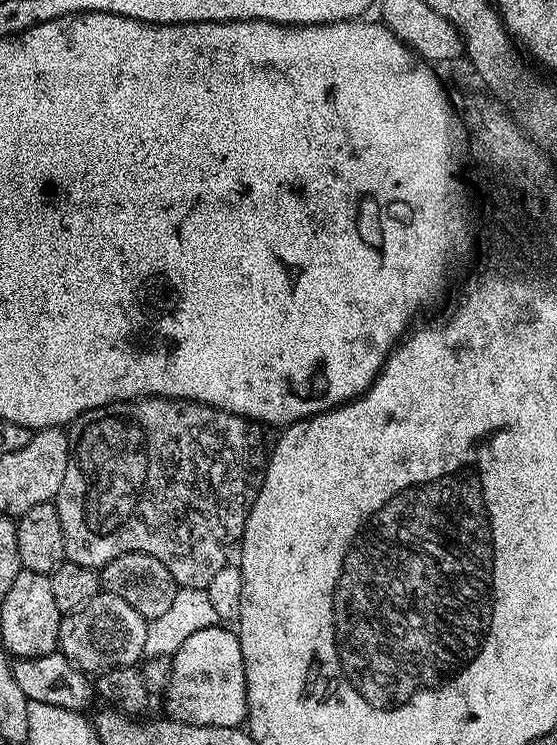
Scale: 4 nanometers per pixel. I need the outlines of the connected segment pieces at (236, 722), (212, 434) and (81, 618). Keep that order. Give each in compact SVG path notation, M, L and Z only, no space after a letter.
M215 626L198 630L190 635L182 646L178 647L172 658L172 676L168 679L166 697L168 708L177 720L185 720L198 726L230 726L241 727L248 718L248 703L246 702L246 670L242 658L242 646L239 635L232 632L228 626Z
M146 396L135 400L125 400L82 414L70 425L66 478L62 478L62 486L54 501L58 510L58 519L62 522L62 534L66 538L65 561L99 570L122 554L141 552L150 554L150 558L158 558L158 562L162 562L162 566L166 566L166 570L170 570L170 574L179 587L207 589L210 578L214 578L214 574L218 574L218 570L228 567L226 550L232 543L240 542L240 537L244 534L246 518L258 498L258 490L264 481L264 469L268 467L266 444L264 448L264 432L265 429L261 425L247 420L245 416L211 408L209 404L199 404L197 400L167 400L164 396Z
M101 591L77 612L67 613L60 621L58 651L85 674L107 672L109 668L131 668L145 655L148 621L130 602Z

